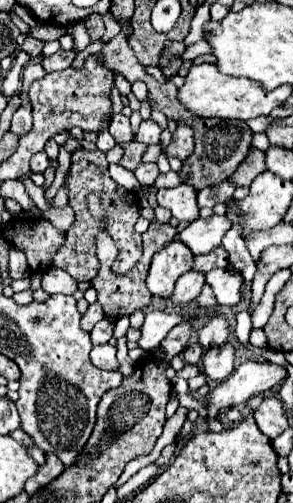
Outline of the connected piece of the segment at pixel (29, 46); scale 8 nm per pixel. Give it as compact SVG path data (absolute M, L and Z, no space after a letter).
M27 36L27 38L25 38L25 42L23 42L23 46L21 46L21 50L23 50L23 52L27 52L27 54L31 56L31 60L35 60L35 58L39 58L39 56L41 56L43 42L41 42L41 40L37 40L37 38L33 38L33 36Z

